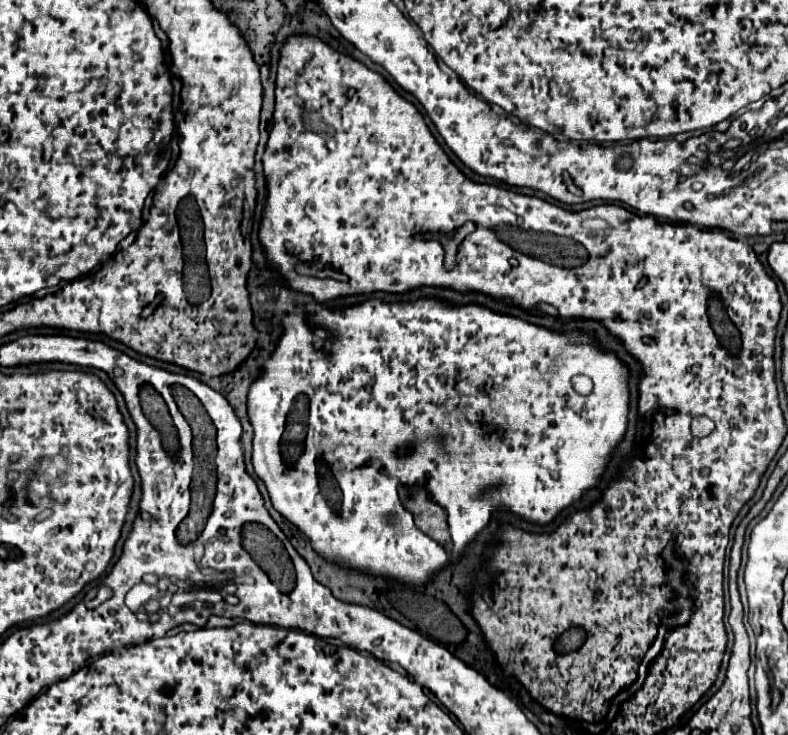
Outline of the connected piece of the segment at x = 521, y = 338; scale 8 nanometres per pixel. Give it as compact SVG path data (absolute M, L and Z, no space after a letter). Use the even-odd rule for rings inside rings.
M423 298L415 304L385 304L381 300L367 300L359 306L351 306L345 310L317 308L317 312L307 314L307 306L299 306L295 314L287 316L283 324L283 336L263 366L263 374L249 388L249 420L255 430L253 438L253 468L255 474L265 482L271 502L275 510L279 510L289 522L293 522L311 542L313 548L327 556L327 560L335 564L343 564L353 570L371 572L373 576L397 578L409 584L425 584L433 572L449 564L449 552L435 540L431 540L425 532L417 530L413 514L403 510L399 500L401 484L423 484L435 498L439 506L447 510L447 522L451 528L451 562L459 560L463 548L475 540L475 536L489 524L491 512L495 508L507 508L517 516L535 522L549 524L563 508L581 498L587 488L599 484L599 478L605 470L605 464L611 456L615 444L623 438L627 430L627 410L629 410L629 394L627 394L627 368L617 360L615 354L603 352L593 344L591 334L557 334L547 328L539 328L521 318L495 314L483 306L469 304L463 308L443 306L437 298ZM573 376L587 376L593 380L593 390L587 396L581 396L573 388ZM299 396L299 414L307 414L307 422L291 420L289 416L295 410L295 402ZM287 430L299 430L285 436ZM413 444L411 454L405 454L403 446Z

